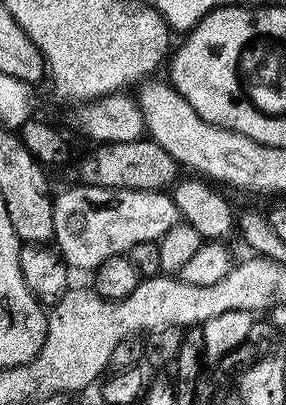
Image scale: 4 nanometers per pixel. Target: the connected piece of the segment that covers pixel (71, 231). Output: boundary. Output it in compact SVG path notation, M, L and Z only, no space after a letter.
M74 184L73 189L64 189L55 194L52 202L54 215L54 245L65 265L76 269L94 271L106 259L131 254L135 245L144 245L147 241L159 242L180 220L180 212L167 192L138 189L108 189L105 186Z

